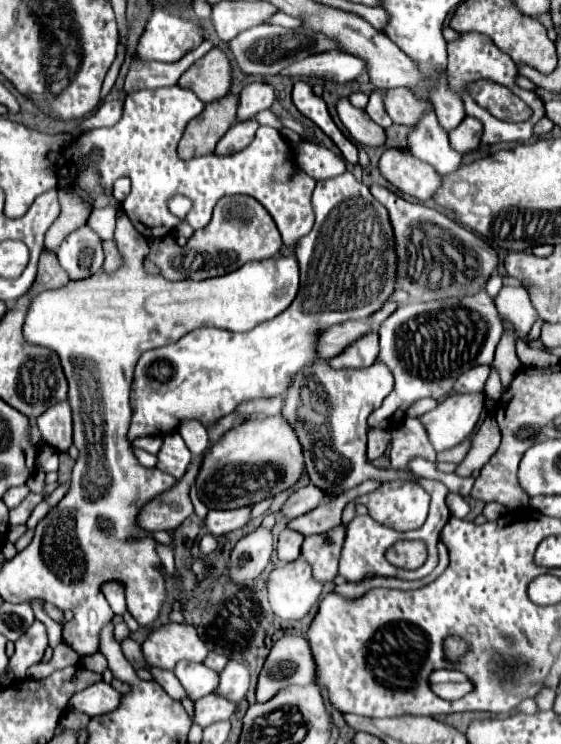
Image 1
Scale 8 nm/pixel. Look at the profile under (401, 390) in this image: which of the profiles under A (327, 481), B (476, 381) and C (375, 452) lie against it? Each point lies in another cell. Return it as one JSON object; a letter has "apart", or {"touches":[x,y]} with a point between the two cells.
{"A":{"touches":[388,393]},"B":{"touches":[466,371]},"C":{"touches":[378,428]}}

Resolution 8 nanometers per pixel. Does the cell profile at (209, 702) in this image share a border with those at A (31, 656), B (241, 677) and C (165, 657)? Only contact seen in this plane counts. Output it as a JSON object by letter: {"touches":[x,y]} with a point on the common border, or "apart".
{"A":"apart","B":{"touches":[226,697]},"C":"apart"}

